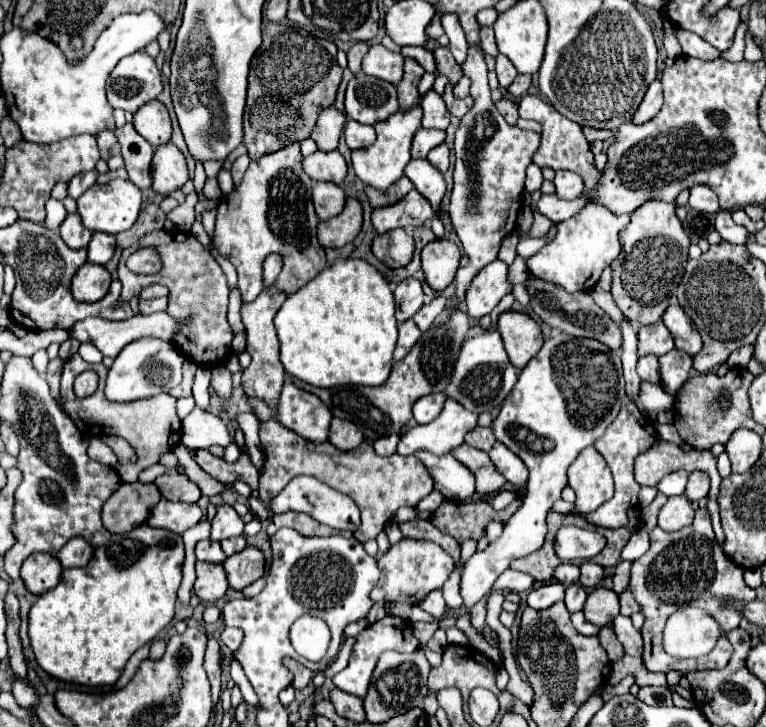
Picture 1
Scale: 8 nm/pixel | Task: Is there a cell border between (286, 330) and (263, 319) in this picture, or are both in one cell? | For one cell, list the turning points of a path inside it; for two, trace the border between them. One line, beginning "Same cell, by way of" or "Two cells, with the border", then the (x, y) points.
Two cells, with the border (284, 296), (284, 304), (275, 316), (274, 325), (280, 342), (280, 359), (287, 376)

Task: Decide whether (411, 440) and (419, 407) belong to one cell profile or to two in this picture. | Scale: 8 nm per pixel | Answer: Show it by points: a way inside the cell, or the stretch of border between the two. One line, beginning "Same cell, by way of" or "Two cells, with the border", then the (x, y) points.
Two cells, with the border (417, 424), (429, 424), (429, 422), (435, 420), (443, 411), (443, 406), (448, 397)

